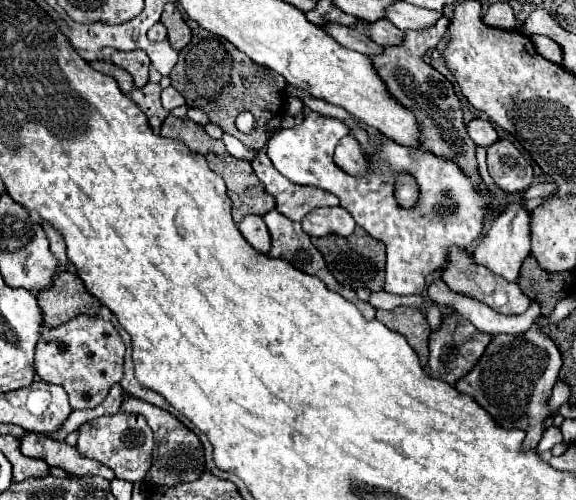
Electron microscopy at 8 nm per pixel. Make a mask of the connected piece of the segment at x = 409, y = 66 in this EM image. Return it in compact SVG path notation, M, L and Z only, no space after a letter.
M443 16L429 30L409 30L405 34L399 28L395 28L393 24L389 24L389 20L377 20L377 22L369 24L369 32L371 32L371 40L375 40L381 46L389 46L389 48L385 48L383 54L373 56L373 64L375 64L381 80L387 84L389 92L417 116L423 149L433 152L435 156L457 162L457 166L465 174L469 174L475 190L481 192L483 196L491 198L493 192L487 188L487 184L483 182L483 178L479 174L477 144L473 144L473 140L469 138L469 134L465 130L463 112L459 108L459 98L453 90L453 84L445 76L441 76L433 66L425 66L425 62L423 62L425 52L443 40L443 36L447 32L447 18Z

